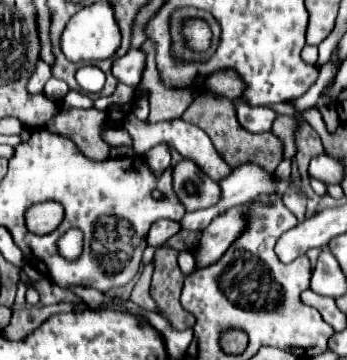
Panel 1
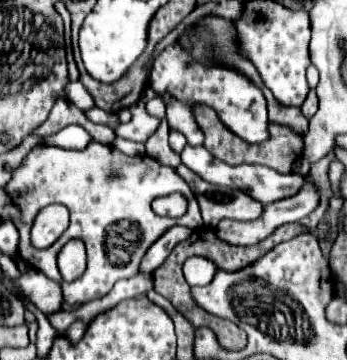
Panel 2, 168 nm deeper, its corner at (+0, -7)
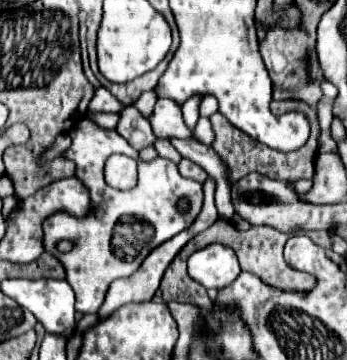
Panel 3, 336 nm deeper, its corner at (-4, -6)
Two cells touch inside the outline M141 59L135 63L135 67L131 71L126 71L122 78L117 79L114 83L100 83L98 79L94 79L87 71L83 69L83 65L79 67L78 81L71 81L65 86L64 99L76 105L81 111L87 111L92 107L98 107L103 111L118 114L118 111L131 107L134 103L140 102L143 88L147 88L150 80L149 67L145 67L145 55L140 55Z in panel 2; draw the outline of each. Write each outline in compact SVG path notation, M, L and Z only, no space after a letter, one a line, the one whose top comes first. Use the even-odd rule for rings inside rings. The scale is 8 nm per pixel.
M145 55L140 56L141 59L135 63L135 67L126 71L126 74L114 83L100 83L98 79L87 74L83 65L76 65L79 67L78 81L86 87L88 94L91 94L94 107L118 114L118 111L140 102L143 88L148 87L151 74L149 67L145 67Z
M68 81L63 97L66 101L70 101L73 105L76 105L81 111L87 111L94 107L91 94L88 94L86 87L80 81Z

